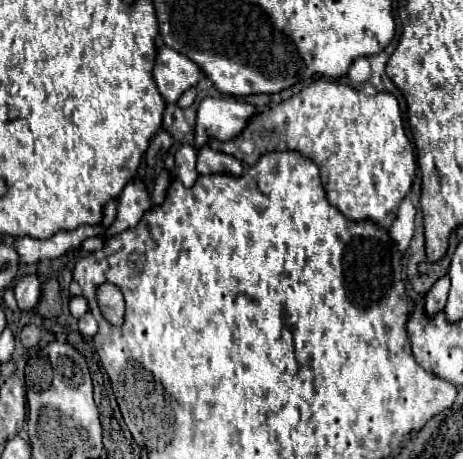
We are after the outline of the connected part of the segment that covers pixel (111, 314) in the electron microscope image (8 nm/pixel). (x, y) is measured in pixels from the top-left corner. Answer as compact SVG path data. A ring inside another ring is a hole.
M103 284L97 290L97 300L99 300L99 306L101 306L105 320L111 322L113 326L121 326L123 314L125 314L125 302L123 302L121 290L113 284Z

